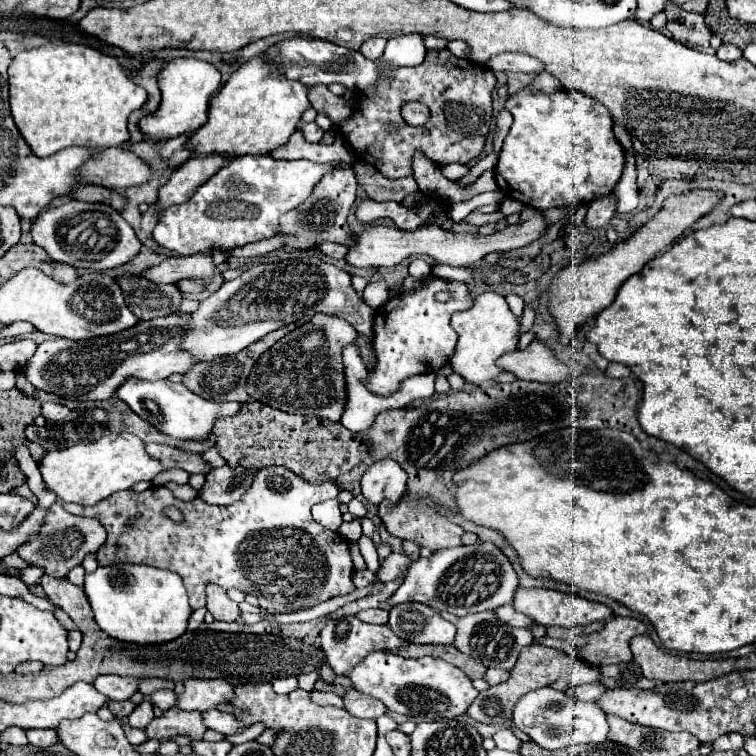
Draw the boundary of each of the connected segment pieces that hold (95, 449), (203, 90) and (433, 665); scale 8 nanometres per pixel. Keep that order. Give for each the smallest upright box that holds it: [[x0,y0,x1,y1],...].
[[39,432,165,506],[137,58,221,142],[349,652,479,720]]

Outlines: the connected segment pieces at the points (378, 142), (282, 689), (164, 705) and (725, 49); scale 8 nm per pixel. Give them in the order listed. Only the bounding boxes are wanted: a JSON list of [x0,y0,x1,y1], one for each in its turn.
[[339,48,495,180],[273,678,297,694],[151,690,177,710],[717,44,743,60]]

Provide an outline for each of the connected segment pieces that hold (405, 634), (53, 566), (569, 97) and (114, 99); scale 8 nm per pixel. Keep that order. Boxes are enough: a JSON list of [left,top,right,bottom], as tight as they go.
[[389,602,457,644],[17,502,107,578],[495,88,625,210],[9,44,147,156]]

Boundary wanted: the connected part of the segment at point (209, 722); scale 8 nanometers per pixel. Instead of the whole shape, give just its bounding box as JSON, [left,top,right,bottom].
[203,710,245,736]

